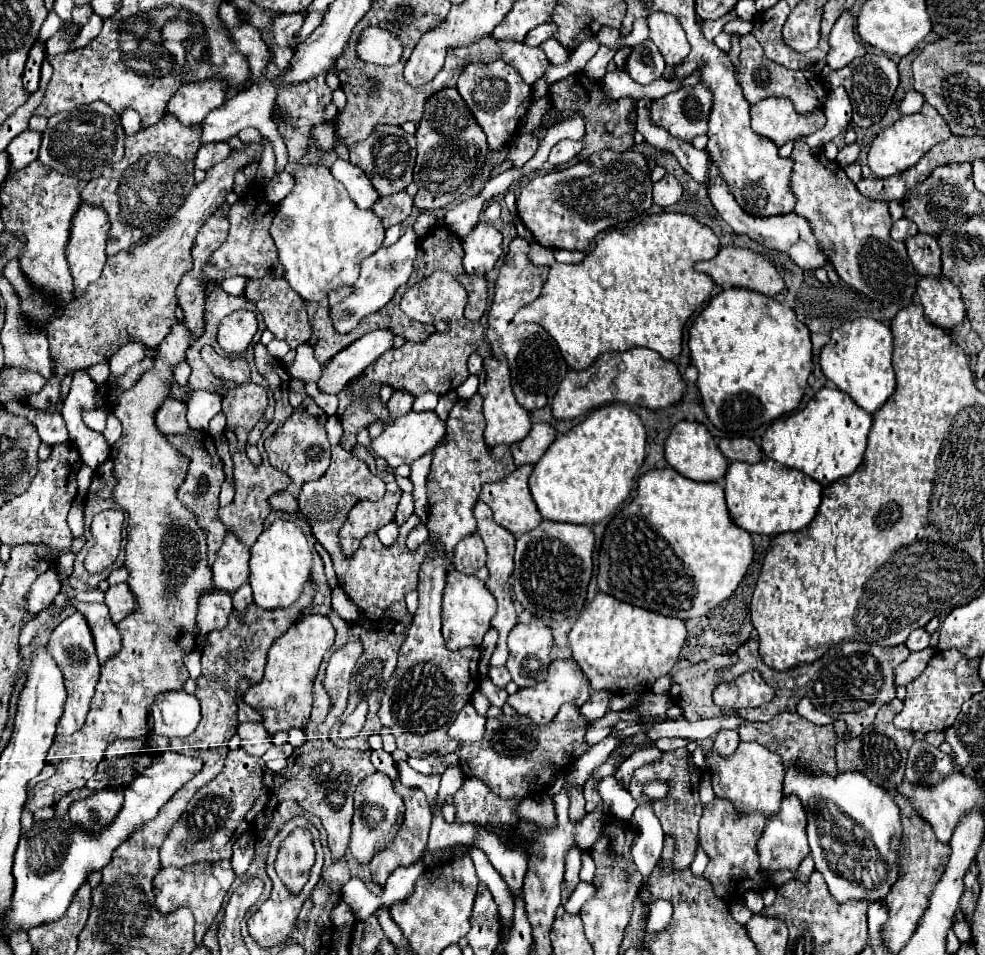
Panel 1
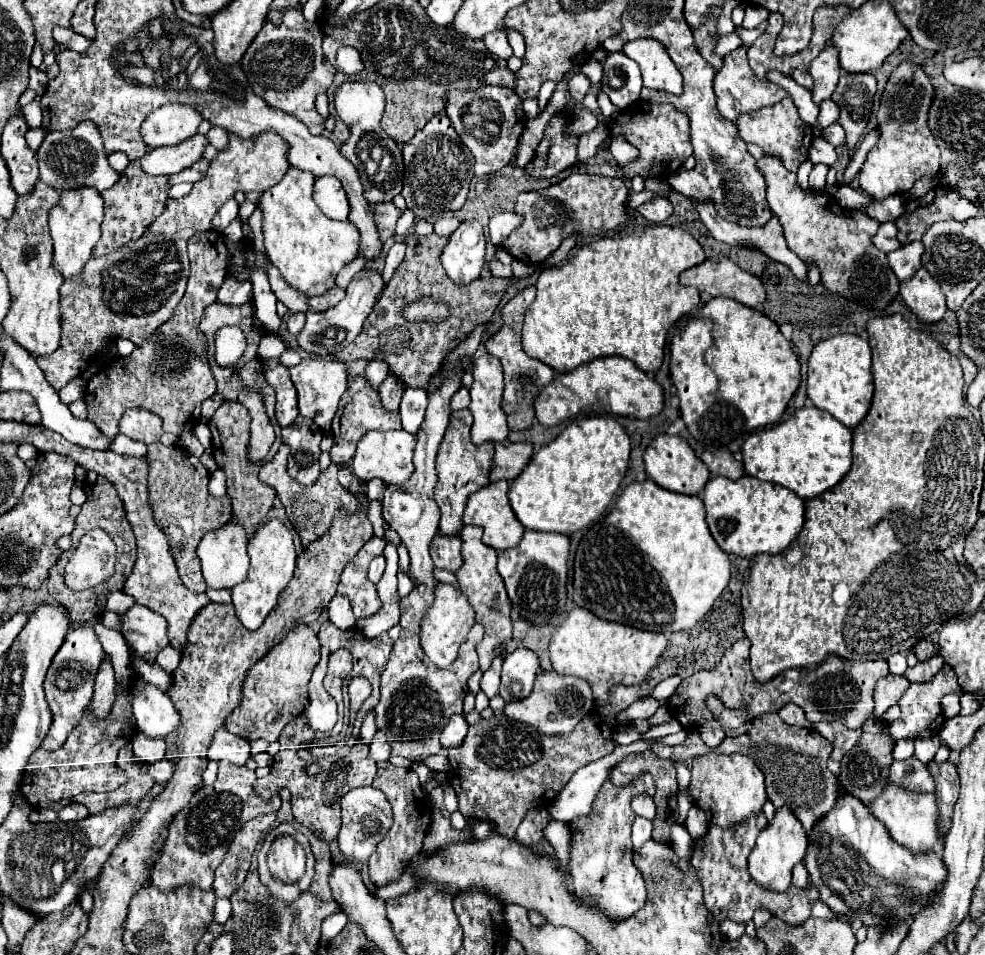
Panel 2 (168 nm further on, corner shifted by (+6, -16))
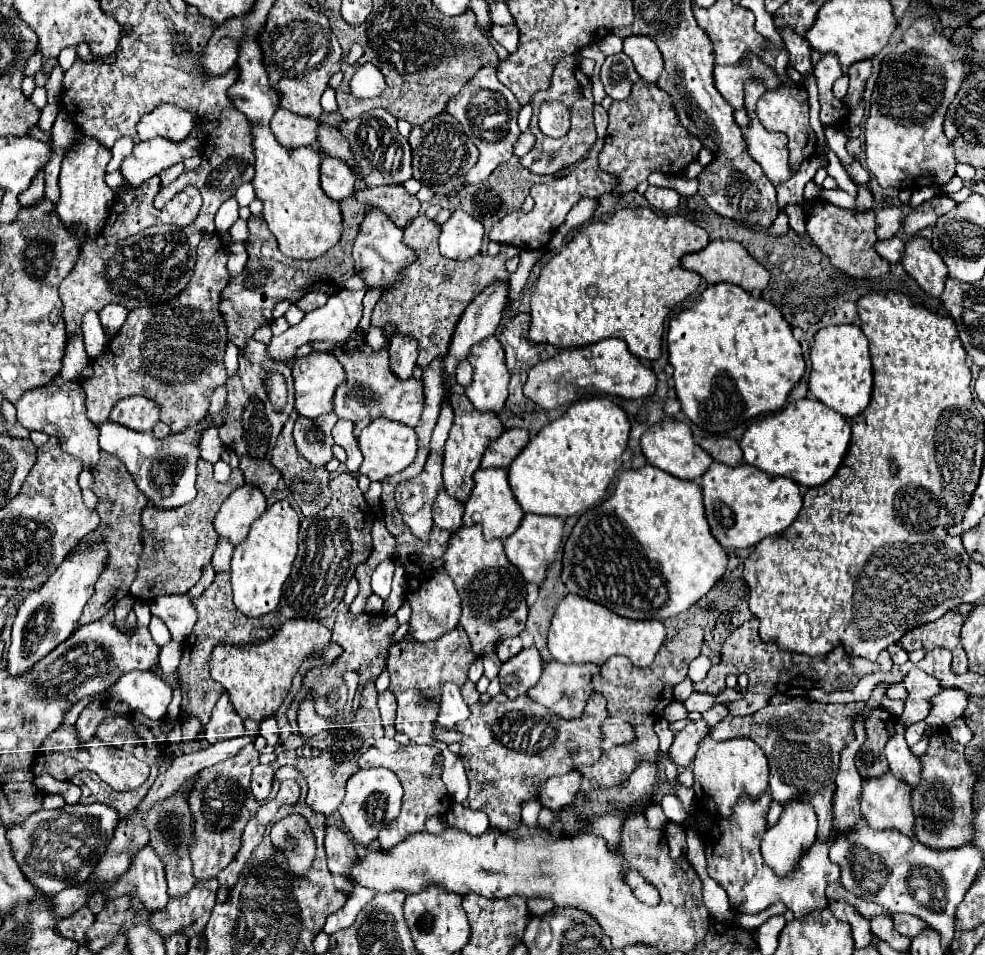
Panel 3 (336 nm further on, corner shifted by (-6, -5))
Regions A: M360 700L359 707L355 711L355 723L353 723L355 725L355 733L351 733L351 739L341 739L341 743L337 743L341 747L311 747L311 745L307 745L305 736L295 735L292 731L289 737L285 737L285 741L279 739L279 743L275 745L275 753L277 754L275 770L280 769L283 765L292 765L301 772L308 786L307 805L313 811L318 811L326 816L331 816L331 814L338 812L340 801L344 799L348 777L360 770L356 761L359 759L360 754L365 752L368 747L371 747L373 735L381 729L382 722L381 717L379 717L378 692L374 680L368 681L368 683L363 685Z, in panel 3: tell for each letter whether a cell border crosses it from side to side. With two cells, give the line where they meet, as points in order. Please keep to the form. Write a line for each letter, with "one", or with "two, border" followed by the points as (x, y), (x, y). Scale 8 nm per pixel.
A: one

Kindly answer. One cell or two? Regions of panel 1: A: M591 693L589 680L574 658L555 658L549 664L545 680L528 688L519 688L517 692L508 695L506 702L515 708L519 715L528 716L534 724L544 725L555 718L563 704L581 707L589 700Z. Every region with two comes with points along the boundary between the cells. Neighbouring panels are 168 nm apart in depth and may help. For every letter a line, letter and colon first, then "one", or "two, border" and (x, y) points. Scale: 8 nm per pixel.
A: one

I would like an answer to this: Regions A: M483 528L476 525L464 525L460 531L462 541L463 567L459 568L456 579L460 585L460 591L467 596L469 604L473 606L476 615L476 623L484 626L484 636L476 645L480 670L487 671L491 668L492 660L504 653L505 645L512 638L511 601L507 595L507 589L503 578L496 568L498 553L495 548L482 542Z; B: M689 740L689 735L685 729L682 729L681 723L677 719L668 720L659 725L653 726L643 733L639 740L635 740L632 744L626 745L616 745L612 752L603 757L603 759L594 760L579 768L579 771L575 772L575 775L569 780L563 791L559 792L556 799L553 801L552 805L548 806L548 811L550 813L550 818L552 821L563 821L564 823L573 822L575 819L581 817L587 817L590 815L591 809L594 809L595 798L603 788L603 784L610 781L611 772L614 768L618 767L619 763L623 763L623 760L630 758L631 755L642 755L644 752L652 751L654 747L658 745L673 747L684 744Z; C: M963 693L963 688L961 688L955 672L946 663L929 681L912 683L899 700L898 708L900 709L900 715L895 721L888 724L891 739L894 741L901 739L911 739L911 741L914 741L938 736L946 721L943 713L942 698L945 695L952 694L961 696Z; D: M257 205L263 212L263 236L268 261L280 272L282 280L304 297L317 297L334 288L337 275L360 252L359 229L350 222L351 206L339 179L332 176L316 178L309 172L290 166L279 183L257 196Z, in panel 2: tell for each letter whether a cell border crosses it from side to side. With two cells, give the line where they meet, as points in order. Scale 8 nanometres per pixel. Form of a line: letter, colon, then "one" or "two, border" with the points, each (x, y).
A: one
B: two, border (682, 729), (657, 738), (648, 739), (642, 737)
C: one
D: two, border (316, 178), (313, 184), (313, 198), (318, 207), (333, 219), (347, 219)

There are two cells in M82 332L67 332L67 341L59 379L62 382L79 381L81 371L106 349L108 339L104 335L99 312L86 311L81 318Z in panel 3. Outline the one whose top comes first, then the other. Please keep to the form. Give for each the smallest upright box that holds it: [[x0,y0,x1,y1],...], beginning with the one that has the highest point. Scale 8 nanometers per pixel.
[[81,311,108,361],[59,332,91,382]]

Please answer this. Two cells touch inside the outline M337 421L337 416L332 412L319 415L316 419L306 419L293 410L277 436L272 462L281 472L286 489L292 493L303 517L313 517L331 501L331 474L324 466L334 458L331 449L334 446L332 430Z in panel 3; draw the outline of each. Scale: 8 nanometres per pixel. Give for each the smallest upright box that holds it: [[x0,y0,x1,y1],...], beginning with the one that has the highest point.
[[272,410,332,517],[292,413,338,467]]

